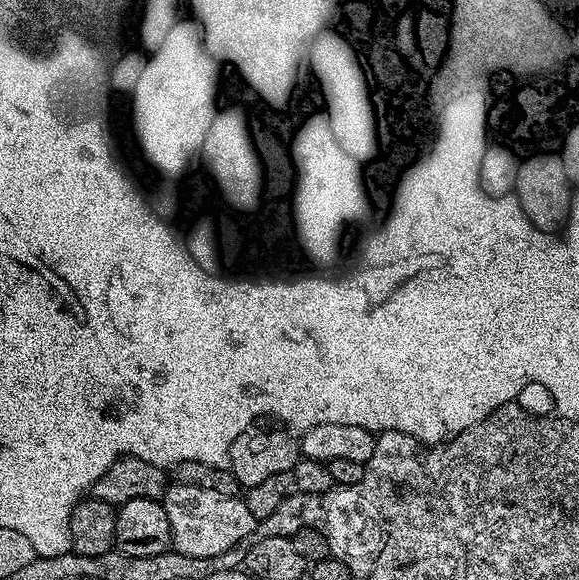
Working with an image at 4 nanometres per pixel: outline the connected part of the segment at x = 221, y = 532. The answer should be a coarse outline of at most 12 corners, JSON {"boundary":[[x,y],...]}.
{"boundary":[[174,483],[173,550],[211,559],[256,527],[245,498]]}

